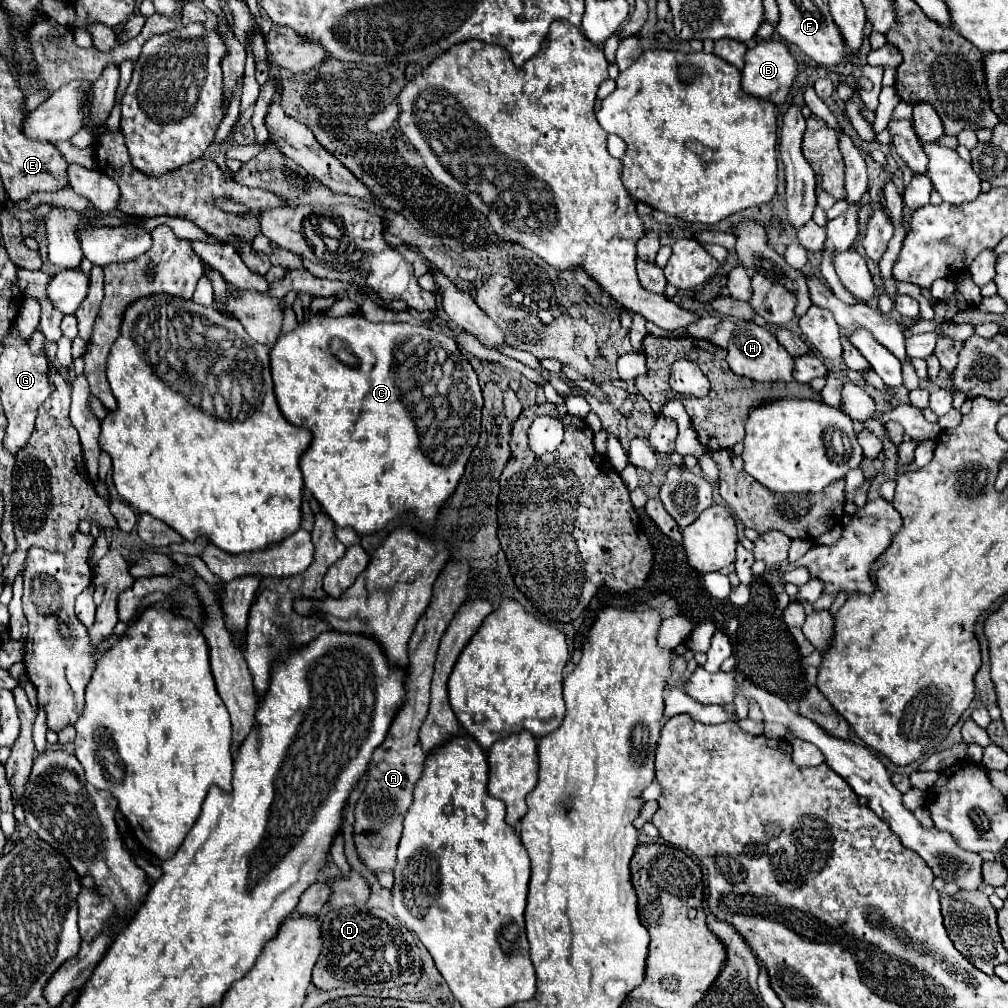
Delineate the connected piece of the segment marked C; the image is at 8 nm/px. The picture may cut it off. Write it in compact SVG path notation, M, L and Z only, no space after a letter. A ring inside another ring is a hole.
M315 315L309 321L305 321L303 325L299 325L295 331L281 335L277 339L275 347L271 349L271 375L273 375L275 397L277 397L281 413L293 425L309 427L313 431L313 443L309 445L309 449L301 457L301 471L303 471L305 487L313 493L313 497L319 501L319 505L325 509L325 513L335 521L335 525L351 527L357 531L357 535L367 535L367 533L377 533L377 531L385 529L391 521L395 521L403 513L413 513L419 521L433 525L437 521L439 511L445 505L447 497L455 491L459 479L463 477L465 465L467 465L471 451L473 451L475 443L479 441L479 433L481 433L483 395L481 395L481 387L477 381L477 373L473 371L469 361L465 363L465 359L463 359L463 365L459 363L459 359L463 355L461 355L461 349L455 345L453 355L447 355L447 359L443 361L443 379L437 383L437 393L441 397L435 399L439 403L437 405L433 403L433 397L437 395L435 385L433 385L433 367L437 363L437 359L435 359L437 339L439 339L439 335L435 335L427 327L413 327L413 325L405 325L405 323L371 323L365 317L355 317L355 315L345 315L345 317L337 317L337 319ZM441 415L443 415L443 427L455 427L453 429L455 433L451 433L451 431L447 433L451 437L447 437L445 431L439 431Z

